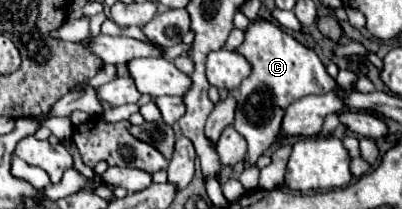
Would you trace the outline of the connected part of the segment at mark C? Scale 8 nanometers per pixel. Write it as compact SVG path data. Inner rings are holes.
M257 17L249 23L249 27L245 29L245 41L237 51L251 63L251 75L243 79L239 87L233 123L233 127L245 137L249 145L247 160L250 165L244 169L239 181L245 190L250 190L258 187L260 170L256 166L257 160L281 135L279 127L285 107L305 95L323 95L337 91L337 81L325 71L325 65L315 55L315 51L307 49L289 33L281 31L275 23L263 17Z

